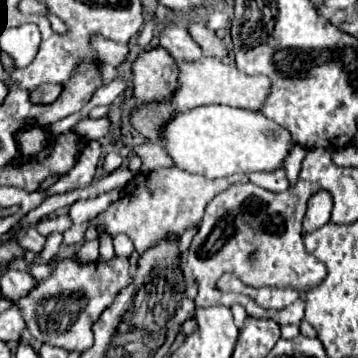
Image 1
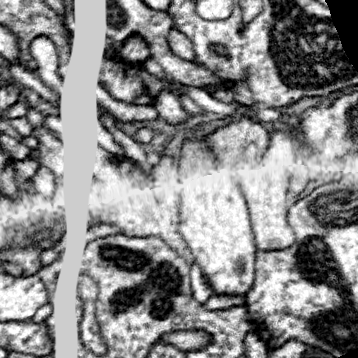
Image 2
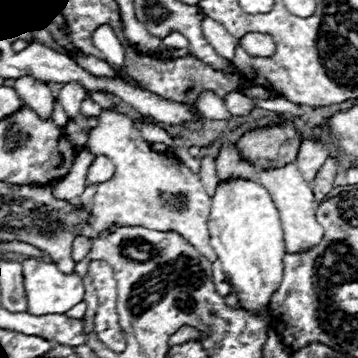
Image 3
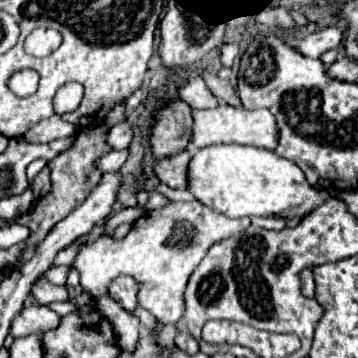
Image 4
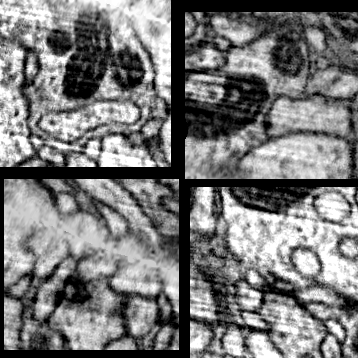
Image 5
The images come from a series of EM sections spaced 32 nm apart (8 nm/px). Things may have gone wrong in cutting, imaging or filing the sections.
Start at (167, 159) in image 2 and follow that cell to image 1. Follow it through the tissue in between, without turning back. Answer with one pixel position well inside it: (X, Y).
(153, 155)

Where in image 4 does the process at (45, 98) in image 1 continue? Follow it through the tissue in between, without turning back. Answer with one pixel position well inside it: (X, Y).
(54, 128)

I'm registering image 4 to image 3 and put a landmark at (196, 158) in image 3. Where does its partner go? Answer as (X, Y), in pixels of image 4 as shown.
(148, 197)

